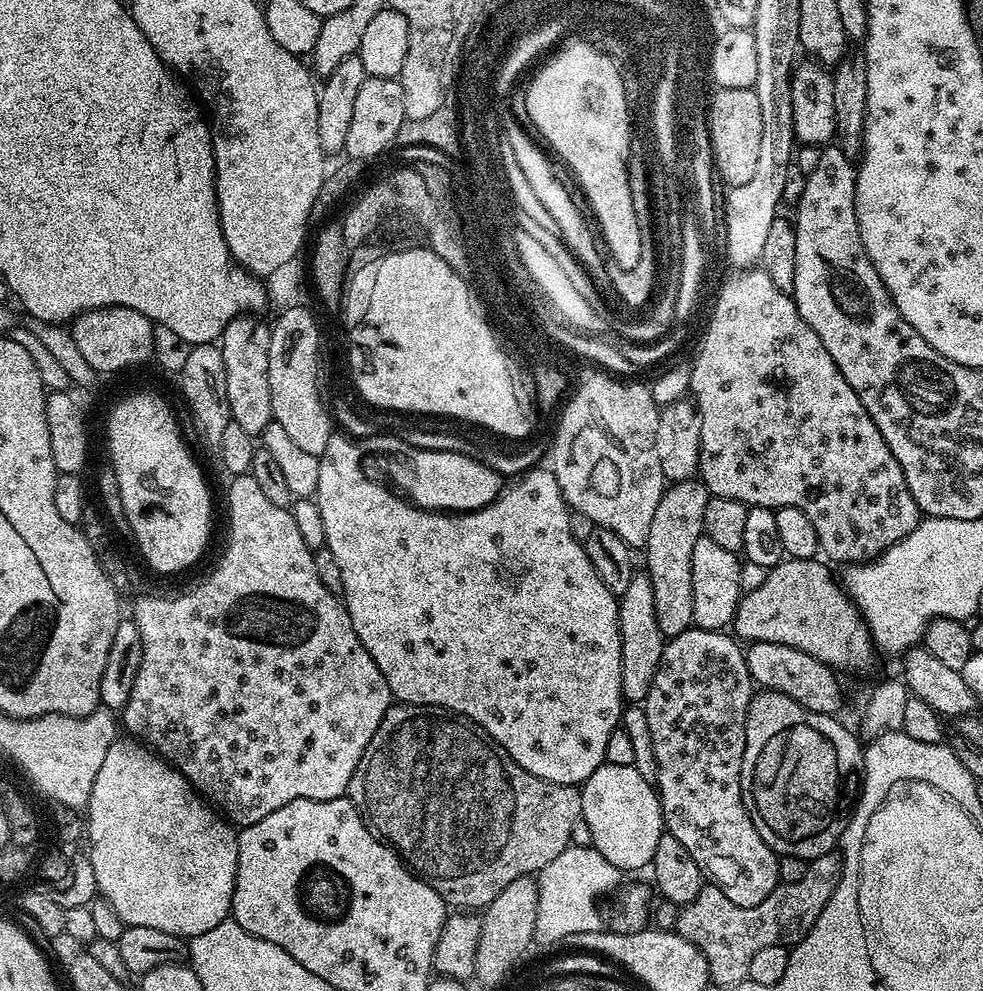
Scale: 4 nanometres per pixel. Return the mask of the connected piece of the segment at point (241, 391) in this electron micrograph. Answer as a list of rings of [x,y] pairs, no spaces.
[[[256,314],[236,316],[221,334],[218,341],[222,350],[222,362],[226,362],[226,398],[230,402],[230,414],[232,420],[246,430],[254,438],[259,437],[266,430],[266,426],[273,420],[272,407],[270,406],[270,334],[271,327],[260,321]]]

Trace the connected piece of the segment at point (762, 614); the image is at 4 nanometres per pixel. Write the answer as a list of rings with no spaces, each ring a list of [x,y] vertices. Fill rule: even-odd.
[[[813,558],[811,560],[790,560],[783,559],[779,564],[775,564],[774,567],[767,569],[763,573],[764,576],[760,580],[760,585],[757,588],[752,588],[743,593],[740,598],[740,605],[736,607],[736,619],[734,621],[734,629],[736,628],[735,635],[744,642],[778,642],[782,646],[794,646],[798,650],[802,650],[806,654],[810,654],[814,658],[818,658],[818,662],[827,664],[829,668],[833,670],[839,670],[844,672],[868,672],[876,664],[876,655],[878,655],[878,649],[876,647],[876,641],[872,639],[872,631],[868,629],[868,623],[864,621],[864,615],[856,609],[856,605],[852,603],[847,591],[832,577],[832,572],[824,564],[819,564],[819,559]]]

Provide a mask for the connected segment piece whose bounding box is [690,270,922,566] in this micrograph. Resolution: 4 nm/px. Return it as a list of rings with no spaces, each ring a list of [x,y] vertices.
[[[740,270],[735,273],[720,288],[720,297],[712,308],[712,317],[708,320],[708,329],[704,332],[704,341],[696,352],[696,360],[691,361],[692,383],[690,389],[691,399],[700,414],[700,471],[699,479],[703,480],[712,496],[722,498],[734,498],[738,502],[754,508],[778,509],[786,506],[794,506],[810,518],[814,525],[814,531],[818,533],[820,552],[840,552],[840,560],[844,566],[851,566],[861,562],[875,560],[881,552],[885,552],[890,546],[897,544],[906,534],[910,534],[919,526],[922,513],[918,502],[914,502],[914,494],[906,486],[906,478],[902,474],[902,466],[898,466],[898,458],[890,454],[890,446],[886,446],[886,438],[874,426],[874,418],[866,414],[866,406],[862,406],[862,398],[854,394],[850,382],[842,378],[842,370],[830,358],[826,346],[810,330],[810,326],[798,314],[796,302],[789,293],[778,290],[774,282],[762,270]]]

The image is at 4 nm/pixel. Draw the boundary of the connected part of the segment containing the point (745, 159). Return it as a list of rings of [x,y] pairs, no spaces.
[[[730,87],[717,89],[708,104],[710,141],[717,173],[727,187],[746,185],[758,166],[759,141],[762,139],[762,114],[755,89]]]

